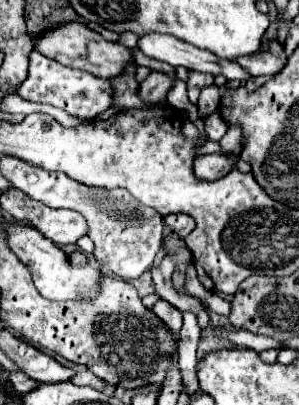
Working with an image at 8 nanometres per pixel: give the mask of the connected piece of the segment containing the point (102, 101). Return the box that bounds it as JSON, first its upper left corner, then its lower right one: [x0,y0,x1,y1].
[17,50,111,120]

